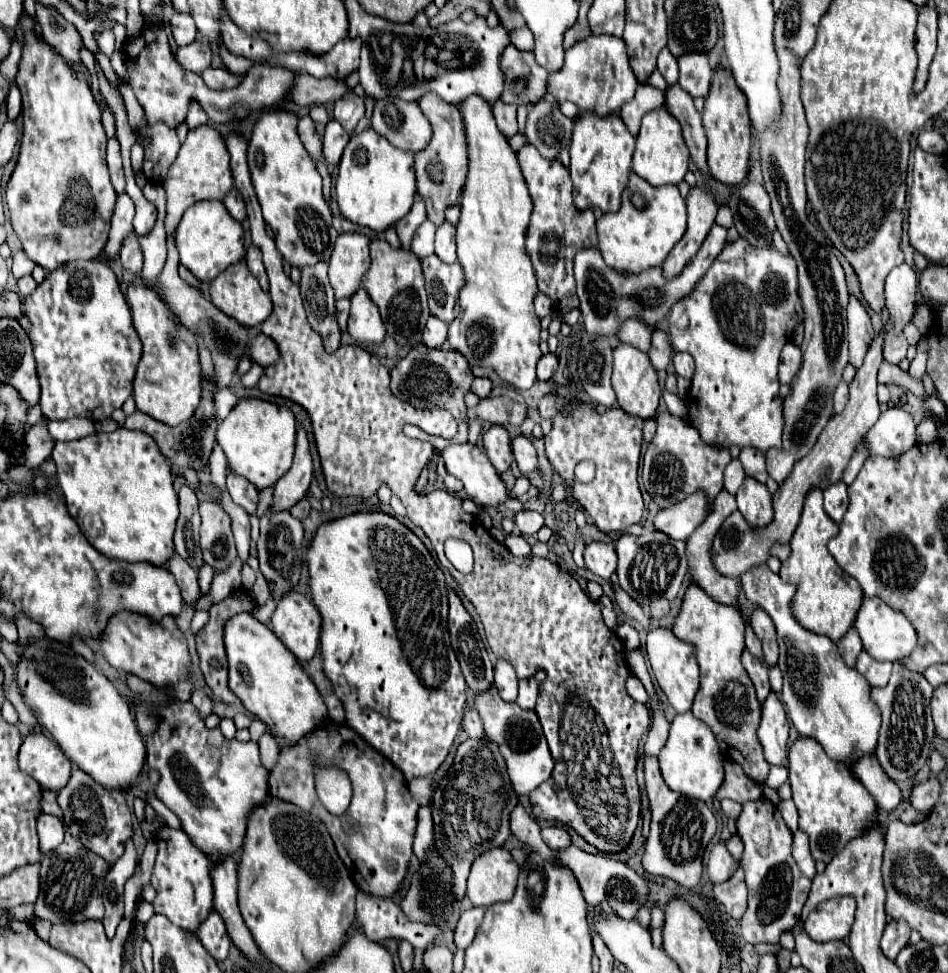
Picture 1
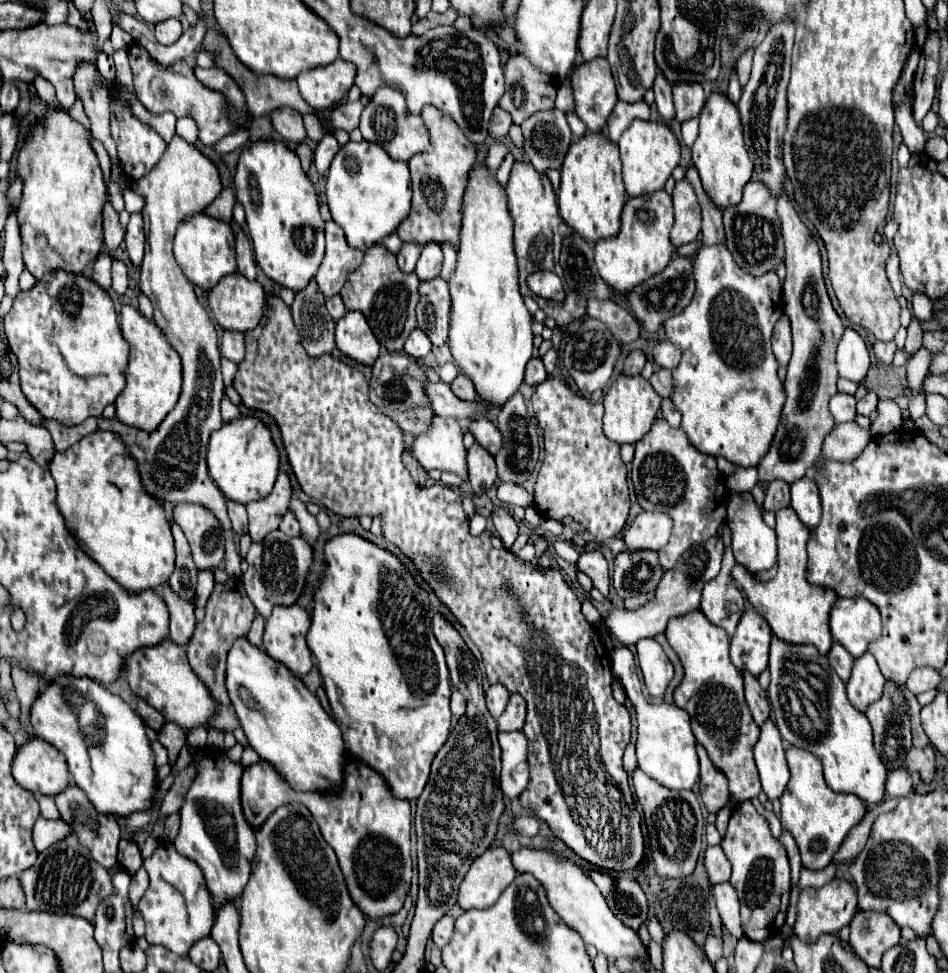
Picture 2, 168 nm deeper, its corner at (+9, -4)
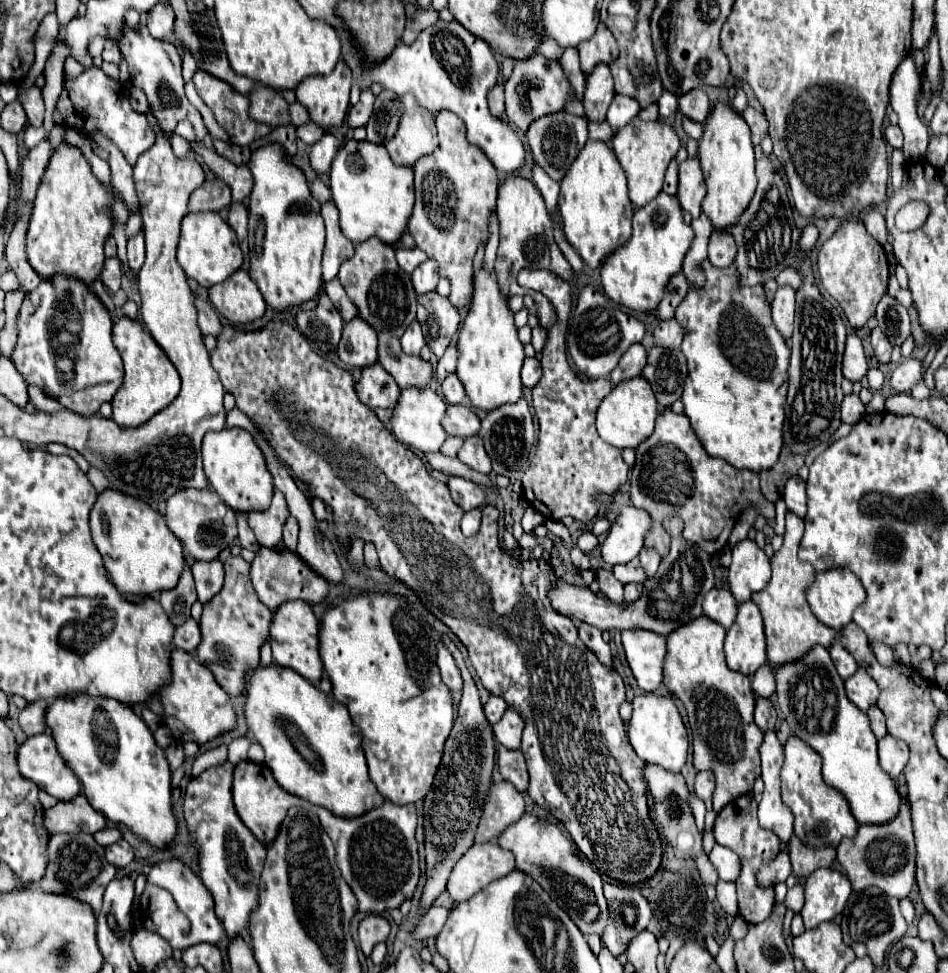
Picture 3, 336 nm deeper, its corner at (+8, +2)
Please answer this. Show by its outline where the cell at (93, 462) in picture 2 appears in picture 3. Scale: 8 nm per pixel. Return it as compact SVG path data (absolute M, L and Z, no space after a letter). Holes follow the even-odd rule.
M107 488L97 496L89 516L93 544L103 556L109 578L125 596L153 596L177 584L183 570L181 540L167 528L165 516L153 510L147 502L119 494Z

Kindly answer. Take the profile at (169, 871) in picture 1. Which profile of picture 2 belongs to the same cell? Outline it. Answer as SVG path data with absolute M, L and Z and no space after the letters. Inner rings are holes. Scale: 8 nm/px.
M160 842L154 854L144 860L144 868L150 874L150 886L136 906L146 922L144 938L148 940L148 944L160 944L174 954L186 956L196 940L210 936L210 930L214 926L216 914L212 906L212 896L204 884L204 876L200 868L192 864L192 860L176 852L172 842ZM170 914L180 914L182 918L168 918Z

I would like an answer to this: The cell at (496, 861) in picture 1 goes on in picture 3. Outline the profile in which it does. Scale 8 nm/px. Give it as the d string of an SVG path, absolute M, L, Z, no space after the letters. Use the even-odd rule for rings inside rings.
M473 844L473 850L469 850L461 862L455 864L449 876L447 892L455 902L465 902L483 890L491 880L507 876L513 868L513 854L503 850L499 844Z

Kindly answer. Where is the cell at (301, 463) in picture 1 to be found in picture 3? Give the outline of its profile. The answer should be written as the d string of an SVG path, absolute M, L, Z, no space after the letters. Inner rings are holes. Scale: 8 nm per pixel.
M279 490L273 492L273 502L267 510L263 512L249 512L247 514L247 520L249 520L249 526L251 530L255 532L255 538L261 546L267 546L267 548L273 548L275 544L281 542L281 532L283 532L283 524L289 516L289 510L287 510L287 502L283 498L283 494Z

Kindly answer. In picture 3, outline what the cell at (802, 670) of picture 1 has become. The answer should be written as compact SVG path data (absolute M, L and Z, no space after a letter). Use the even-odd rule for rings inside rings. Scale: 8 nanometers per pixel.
M813 646L799 660L777 666L775 676L777 706L791 726L793 734L823 758L823 780L847 798L859 824L889 822L899 812L899 788L895 780L879 768L877 738L869 726L869 718L863 710L857 710L857 706L849 702L843 680L831 662L829 650L823 646ZM803 678L807 678L807 696L805 700L799 700L797 684ZM801 712L807 716L803 718ZM797 714L801 714L801 718L797 718Z

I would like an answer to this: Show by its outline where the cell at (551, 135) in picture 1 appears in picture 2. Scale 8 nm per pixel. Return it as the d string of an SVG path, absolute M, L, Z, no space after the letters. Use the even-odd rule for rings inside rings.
M552 110L552 112L536 112L536 116L530 116L522 126L522 134L524 134L524 150L526 150L526 158L528 162L538 170L538 172L546 172L550 168L560 170L564 156L568 152L568 146L572 144L572 132L570 126L566 122L566 116L560 110Z

